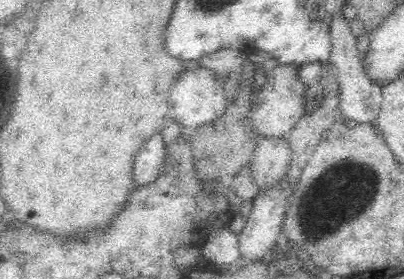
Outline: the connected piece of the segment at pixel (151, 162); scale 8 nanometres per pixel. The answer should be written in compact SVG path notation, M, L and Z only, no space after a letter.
M154 134L150 136L140 150L134 154L134 164L132 164L132 180L136 184L146 184L150 180L154 180L158 166L162 162L162 154L164 154L164 146L162 146L162 136Z

